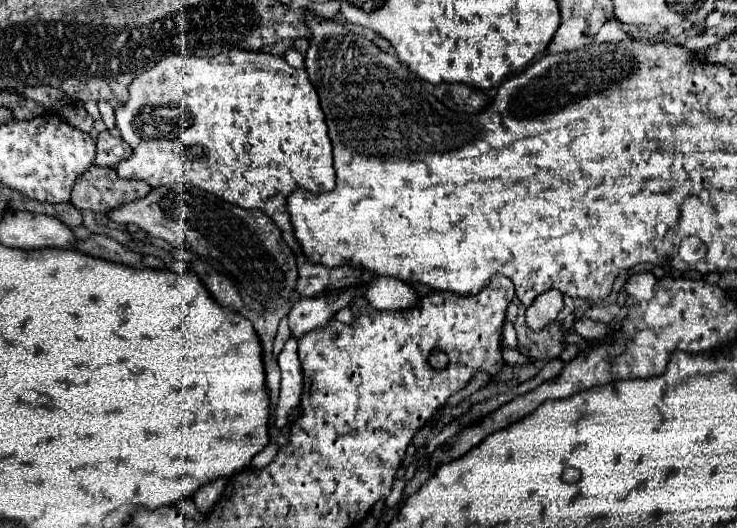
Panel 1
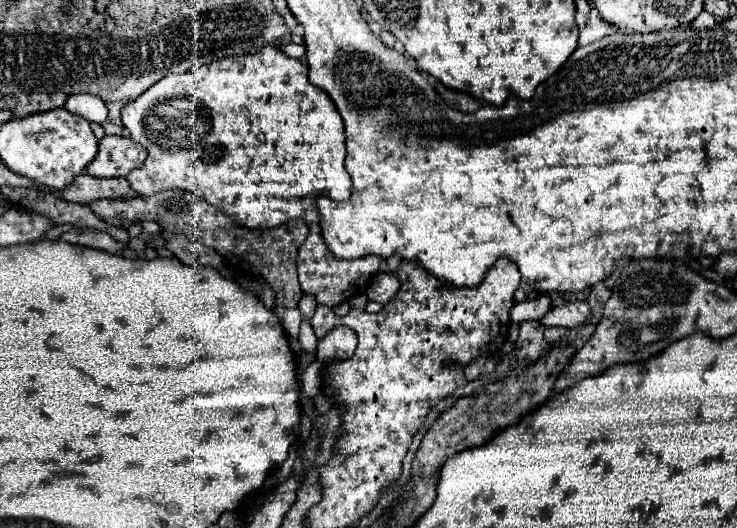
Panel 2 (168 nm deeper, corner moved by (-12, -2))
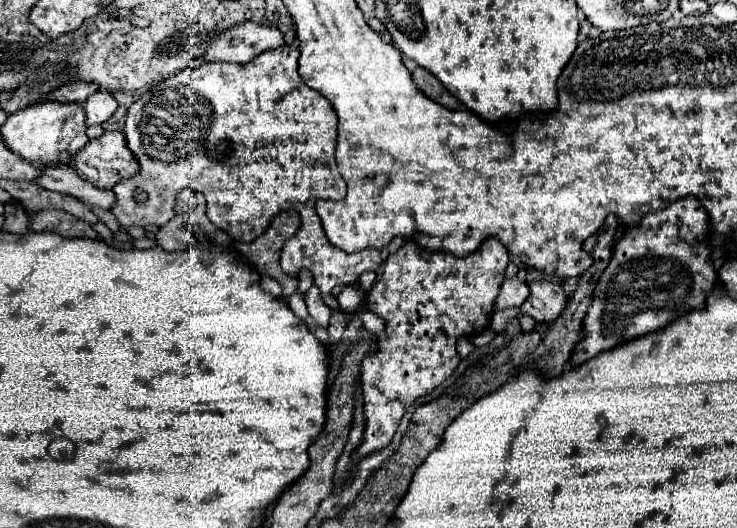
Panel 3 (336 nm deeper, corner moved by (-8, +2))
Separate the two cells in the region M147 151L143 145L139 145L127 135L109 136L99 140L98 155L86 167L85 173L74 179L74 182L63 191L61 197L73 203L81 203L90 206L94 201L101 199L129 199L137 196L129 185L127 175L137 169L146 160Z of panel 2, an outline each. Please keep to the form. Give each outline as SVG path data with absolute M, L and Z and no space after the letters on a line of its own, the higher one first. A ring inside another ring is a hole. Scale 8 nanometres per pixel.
M127 135L109 136L99 140L98 155L86 167L85 173L94 177L125 177L146 160L147 151Z
M80 174L60 194L63 199L90 206L101 199L129 199L137 196L125 177L102 178Z

